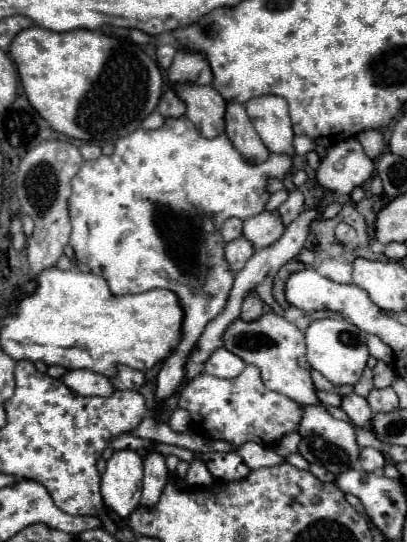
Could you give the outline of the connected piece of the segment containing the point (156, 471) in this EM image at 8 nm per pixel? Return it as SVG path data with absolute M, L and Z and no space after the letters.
M149 449L147 457L145 457L145 477L143 477L143 497L141 497L141 505L153 507L159 501L159 495L167 483L169 471L165 467L165 455Z

